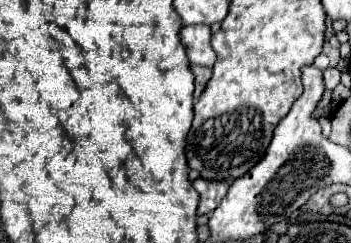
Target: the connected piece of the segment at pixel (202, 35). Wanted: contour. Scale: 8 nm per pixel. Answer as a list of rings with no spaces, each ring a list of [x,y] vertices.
[[[187,25],[181,29],[181,41],[187,49],[189,61],[193,65],[213,67],[215,51],[211,47],[211,29],[209,25]]]

